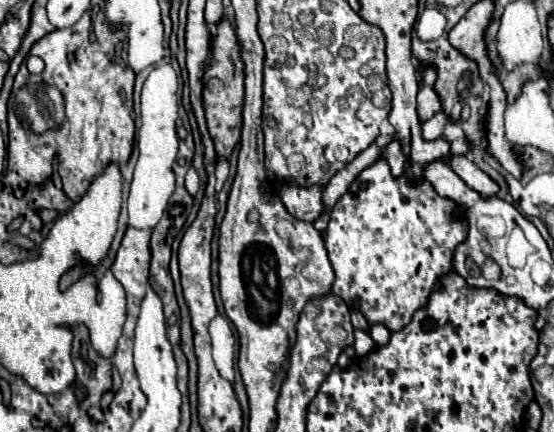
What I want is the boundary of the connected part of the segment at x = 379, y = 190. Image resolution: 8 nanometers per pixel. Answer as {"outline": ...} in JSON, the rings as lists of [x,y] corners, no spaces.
{"outline":[[[379,158],[359,172],[331,212],[331,222],[325,232],[325,248],[335,270],[331,292],[341,296],[349,308],[359,310],[369,326],[383,324],[389,332],[407,326],[411,316],[427,304],[431,292],[439,288],[441,276],[451,272],[455,248],[467,240],[467,220],[455,218],[453,214],[457,210],[461,210],[461,206],[439,196],[425,178],[411,180],[407,174],[395,178],[391,176],[391,168],[387,168],[387,160]]]}

